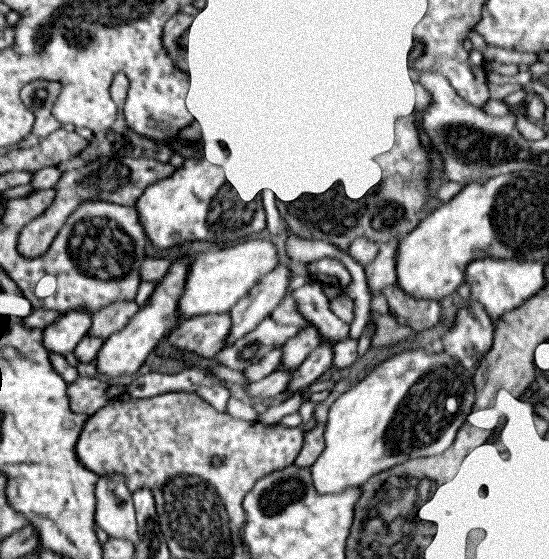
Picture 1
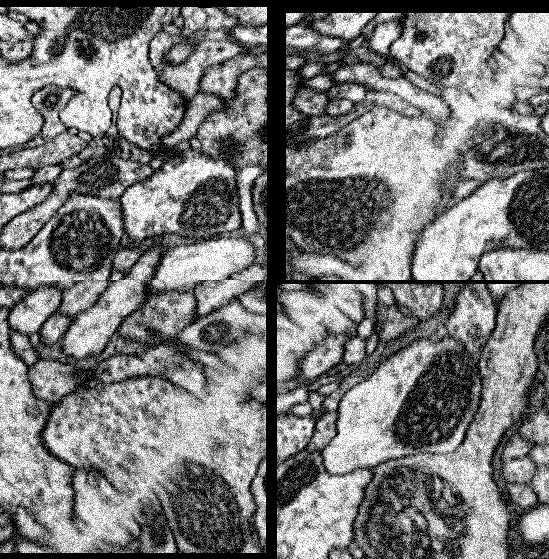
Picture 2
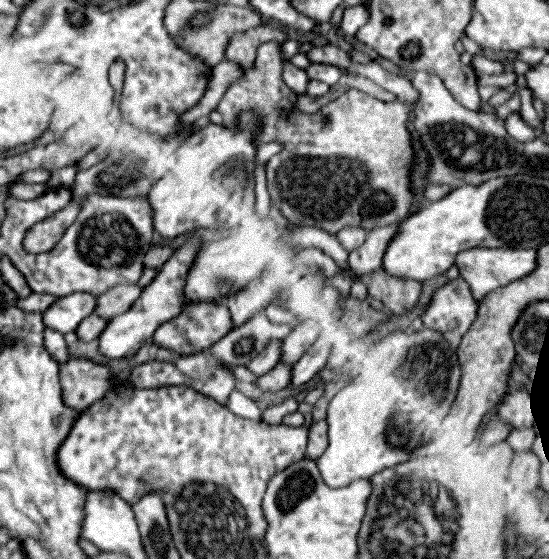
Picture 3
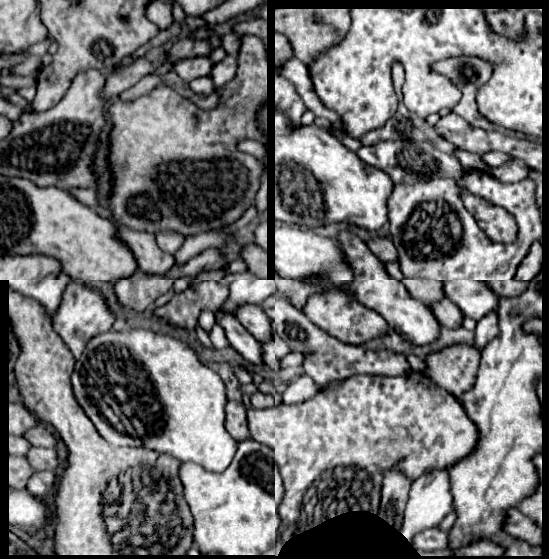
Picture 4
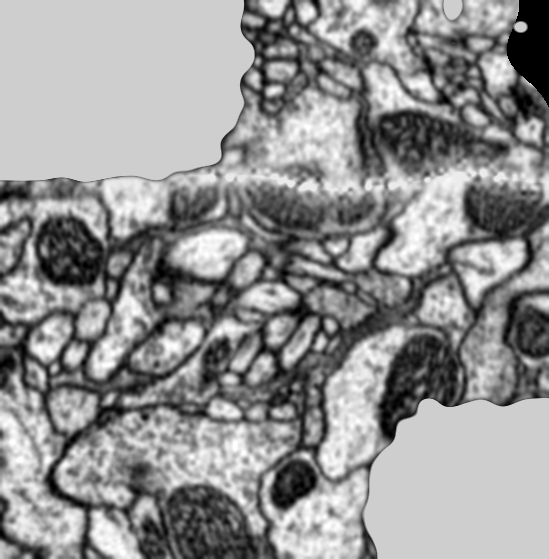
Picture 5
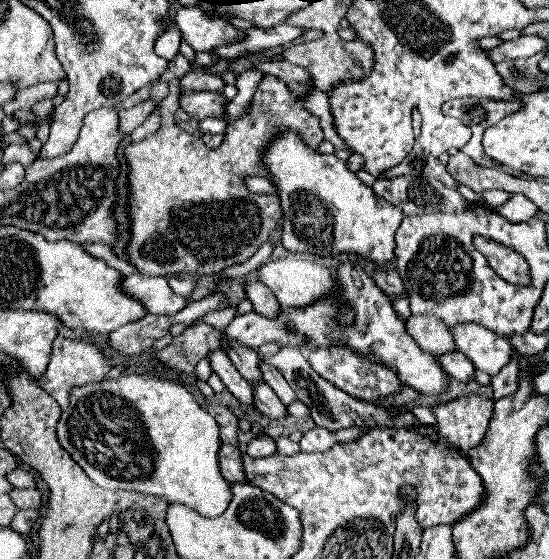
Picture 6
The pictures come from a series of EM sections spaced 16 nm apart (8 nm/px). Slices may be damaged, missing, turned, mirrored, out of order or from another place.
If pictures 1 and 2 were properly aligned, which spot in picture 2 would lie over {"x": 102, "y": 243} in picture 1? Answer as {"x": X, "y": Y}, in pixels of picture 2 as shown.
{"x": 83, "y": 234}

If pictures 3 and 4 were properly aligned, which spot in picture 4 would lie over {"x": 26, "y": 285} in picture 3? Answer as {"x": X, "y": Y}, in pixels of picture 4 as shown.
{"x": 515, "y": 277}

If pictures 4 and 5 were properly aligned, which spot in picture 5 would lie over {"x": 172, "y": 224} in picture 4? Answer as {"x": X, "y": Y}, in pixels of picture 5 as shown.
{"x": 329, "y": 228}

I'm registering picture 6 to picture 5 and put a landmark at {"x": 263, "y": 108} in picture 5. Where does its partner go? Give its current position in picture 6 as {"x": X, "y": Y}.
{"x": 225, "y": 141}

